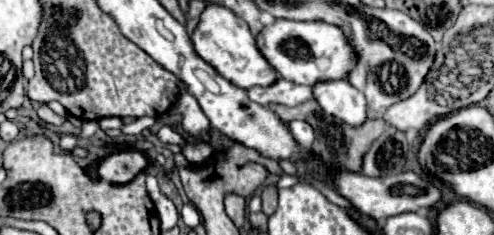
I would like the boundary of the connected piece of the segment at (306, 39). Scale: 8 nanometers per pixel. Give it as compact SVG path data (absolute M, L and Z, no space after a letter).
M276 20L274 24L262 28L262 32L256 36L256 44L262 56L282 78L306 86L314 86L314 82L320 80L346 78L346 72L356 60L342 30L326 22Z

